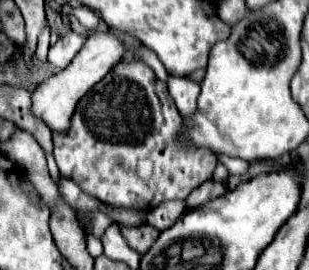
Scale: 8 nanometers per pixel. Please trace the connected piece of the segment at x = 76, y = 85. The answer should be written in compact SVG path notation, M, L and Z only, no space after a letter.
M92 31L90 37L86 39L86 43L82 45L82 49L76 53L76 57L72 59L72 63L52 75L50 79L46 79L32 95L32 111L36 117L44 119L44 123L54 129L54 131L66 131L70 127L70 117L76 109L76 103L98 83L102 81L108 71L120 63L124 59L124 53L126 53L126 47L124 47L124 41L116 35L112 35L110 31Z

